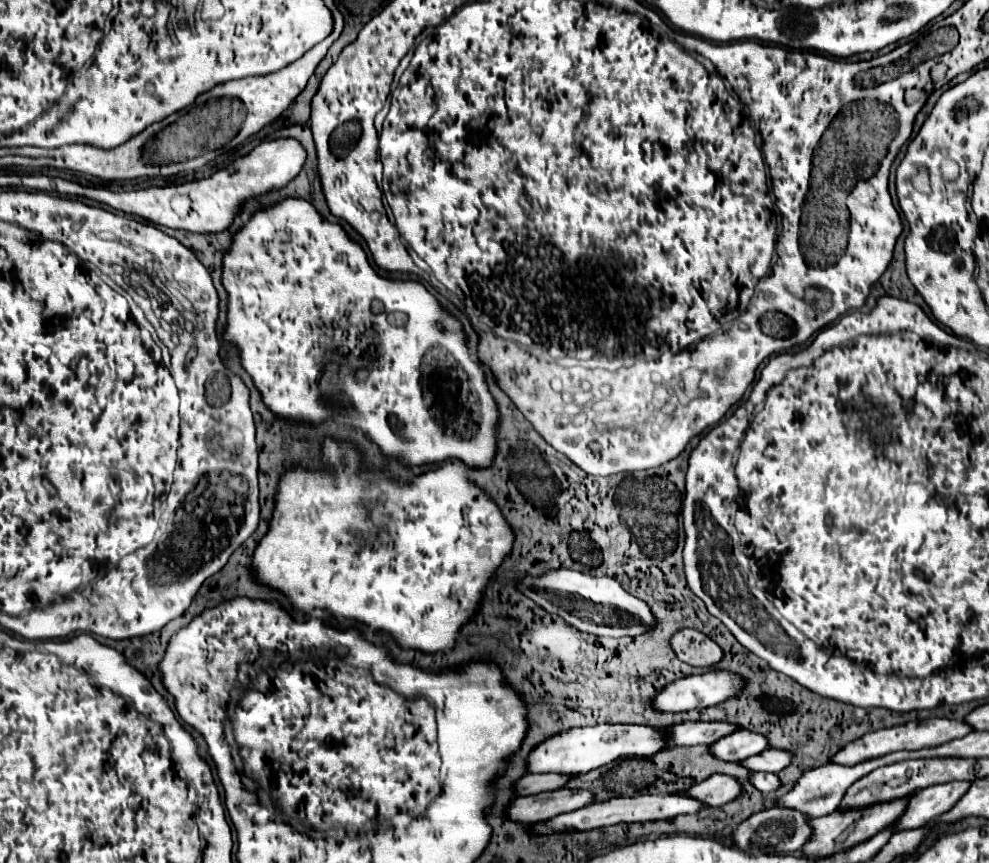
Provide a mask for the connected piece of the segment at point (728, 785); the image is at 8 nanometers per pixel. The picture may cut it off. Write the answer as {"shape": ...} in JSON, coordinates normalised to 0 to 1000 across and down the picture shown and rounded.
{"shape":[[[720,898],[718,903],[714,903],[702,912],[696,912],[694,917],[688,917],[688,919],[710,928],[710,933],[714,933],[714,935],[728,935],[748,921],[748,910],[744,903],[740,903],[736,898]]]}

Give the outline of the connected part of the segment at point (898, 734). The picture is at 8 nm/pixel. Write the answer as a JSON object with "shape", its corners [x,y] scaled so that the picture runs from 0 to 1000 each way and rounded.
{"shape":[[[934,833],[934,835],[922,835],[922,838],[914,838],[908,842],[900,842],[900,845],[892,845],[892,847],[880,847],[878,852],[874,852],[872,856],[866,856],[863,861],[857,861],[855,866],[851,866],[851,870],[847,870],[847,875],[843,875],[841,884],[847,886],[868,886],[872,882],[878,879],[886,879],[904,870],[926,870],[926,868],[934,868],[934,866],[946,866],[952,861],[959,861],[967,854],[979,852],[983,845],[973,838],[973,835],[961,835],[961,833]]]}

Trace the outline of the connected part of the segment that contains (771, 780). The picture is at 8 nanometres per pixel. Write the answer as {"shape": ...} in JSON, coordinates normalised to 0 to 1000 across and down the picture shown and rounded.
{"shape":[[[762,896],[758,898],[758,907],[770,917],[770,919],[779,919],[779,917],[785,917],[787,914],[787,900],[783,896]]]}

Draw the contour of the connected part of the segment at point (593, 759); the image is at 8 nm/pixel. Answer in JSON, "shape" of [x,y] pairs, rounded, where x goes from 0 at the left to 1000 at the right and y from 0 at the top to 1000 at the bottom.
{"shape":[[[601,840],[601,842],[578,842],[558,852],[540,866],[536,877],[532,877],[534,896],[568,896],[568,898],[584,898],[597,891],[605,891],[617,886],[625,877],[657,877],[671,868],[673,861],[669,856],[669,847],[655,840]]]}

